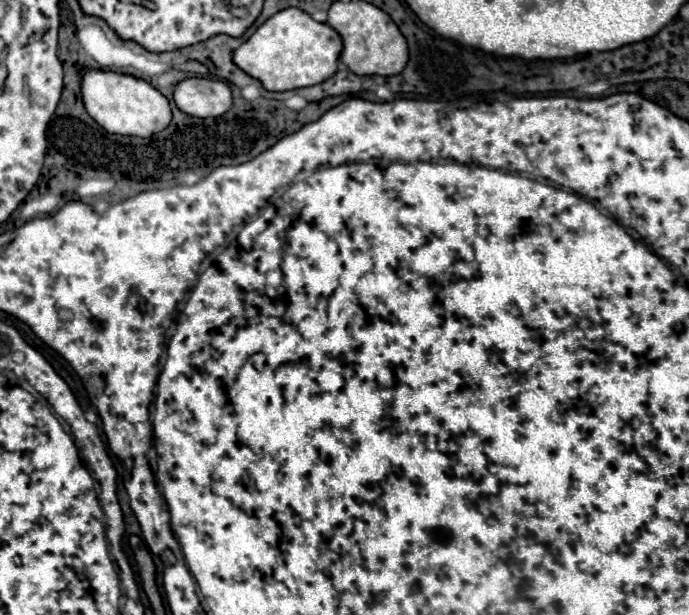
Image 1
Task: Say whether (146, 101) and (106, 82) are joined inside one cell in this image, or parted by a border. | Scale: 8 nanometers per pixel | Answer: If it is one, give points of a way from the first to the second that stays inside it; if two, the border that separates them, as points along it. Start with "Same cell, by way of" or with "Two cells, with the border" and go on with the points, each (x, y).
Same cell, by way of (143, 106)

